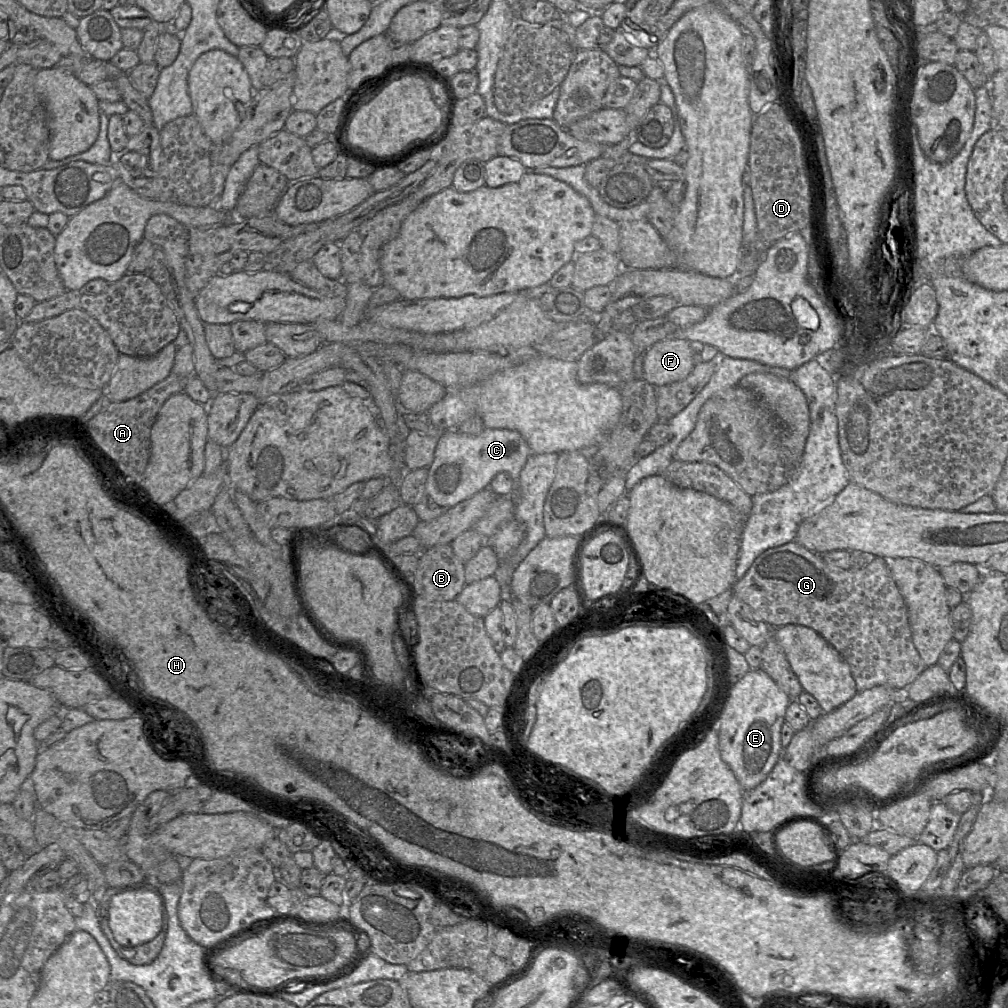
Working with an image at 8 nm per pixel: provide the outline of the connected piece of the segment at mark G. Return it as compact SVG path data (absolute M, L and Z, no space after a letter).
M793 541L779 547L770 548L760 554L755 559L747 573L741 579L738 579L731 589L734 596L737 596L750 606L756 619L764 621L771 628L779 628L785 625L795 624L812 628L819 633L849 664L858 691L864 691L878 685L890 686L897 690L906 690L906 688L916 680L916 678L926 669L927 666L913 644L912 634L908 623L907 606L892 577L890 560L894 559L876 557L867 567L863 569L843 570L827 564L822 558L821 554L814 553L799 543Z

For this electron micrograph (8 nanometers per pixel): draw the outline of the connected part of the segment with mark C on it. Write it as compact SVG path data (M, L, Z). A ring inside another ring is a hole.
M485 428L482 433L476 436L460 433L456 430L444 431L439 437L433 462L428 468L428 477L423 495L420 501L413 505L419 520L430 521L439 517L459 502L488 488L492 479L502 471L507 471L513 476L516 489L520 472L532 454L531 448L526 440L515 430Z

